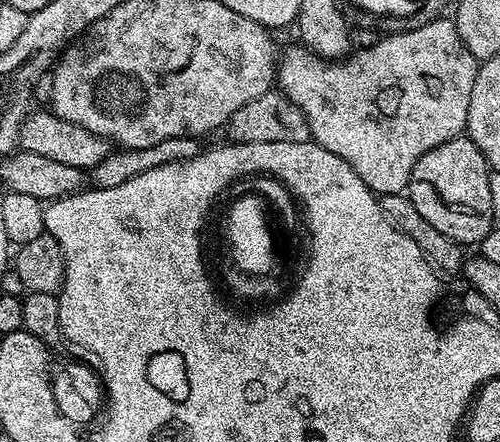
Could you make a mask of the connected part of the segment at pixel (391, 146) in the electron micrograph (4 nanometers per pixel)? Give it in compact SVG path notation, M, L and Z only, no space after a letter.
M439 20L415 31L378 39L376 45L360 53L352 52L341 63L324 60L304 47L291 49L278 62L277 85L283 96L307 116L315 144L345 159L372 193L382 195L403 193L410 186L411 172L421 155L433 151L433 147L441 147L441 143L464 136L469 99L480 62L461 43L454 20Z

